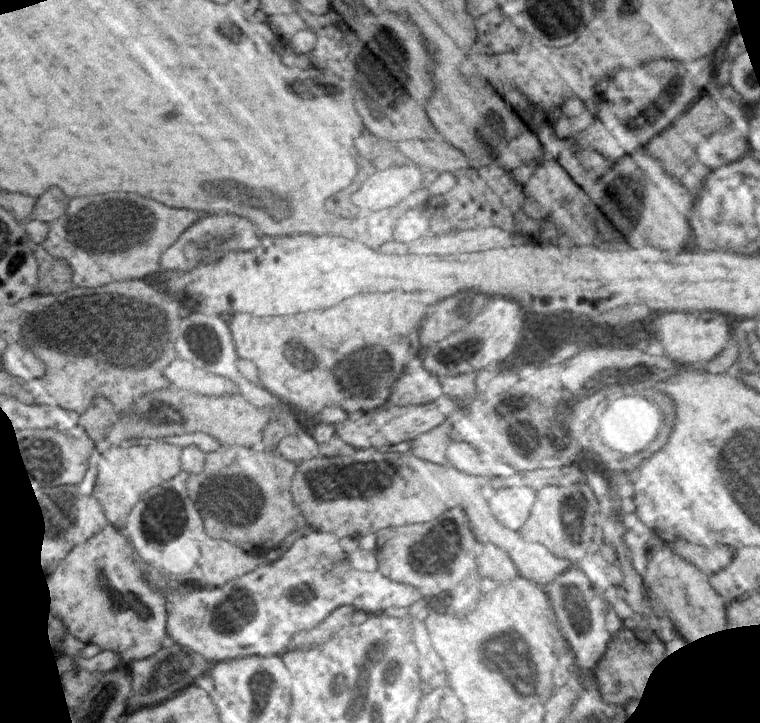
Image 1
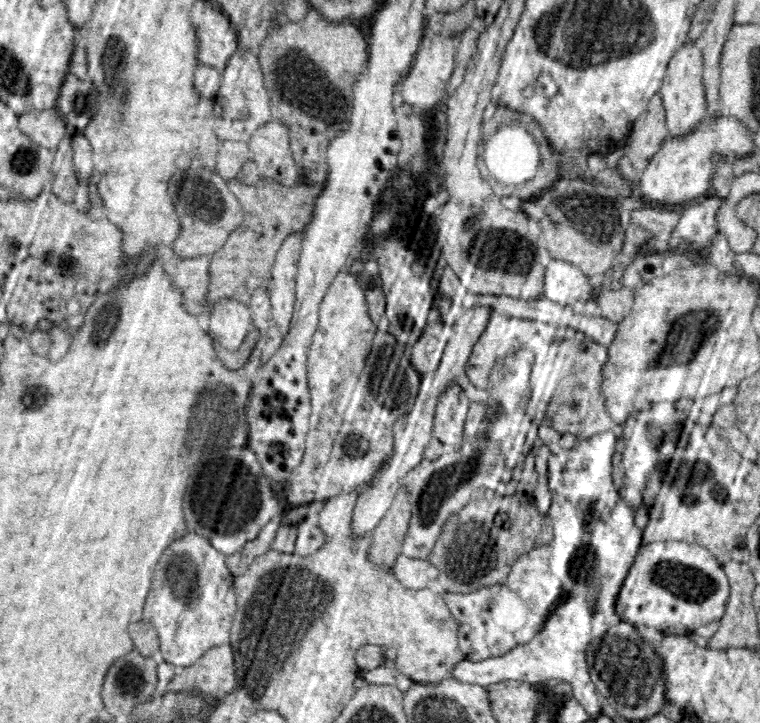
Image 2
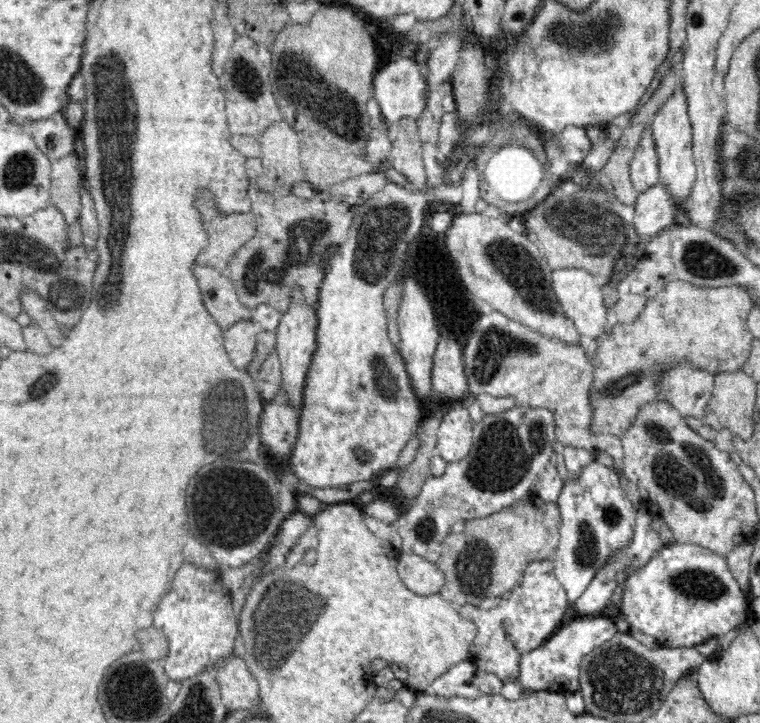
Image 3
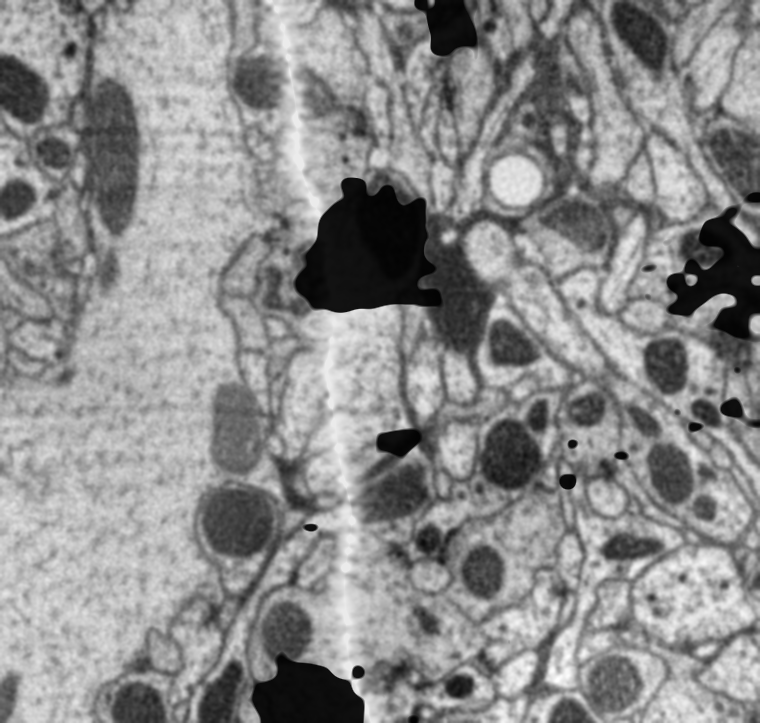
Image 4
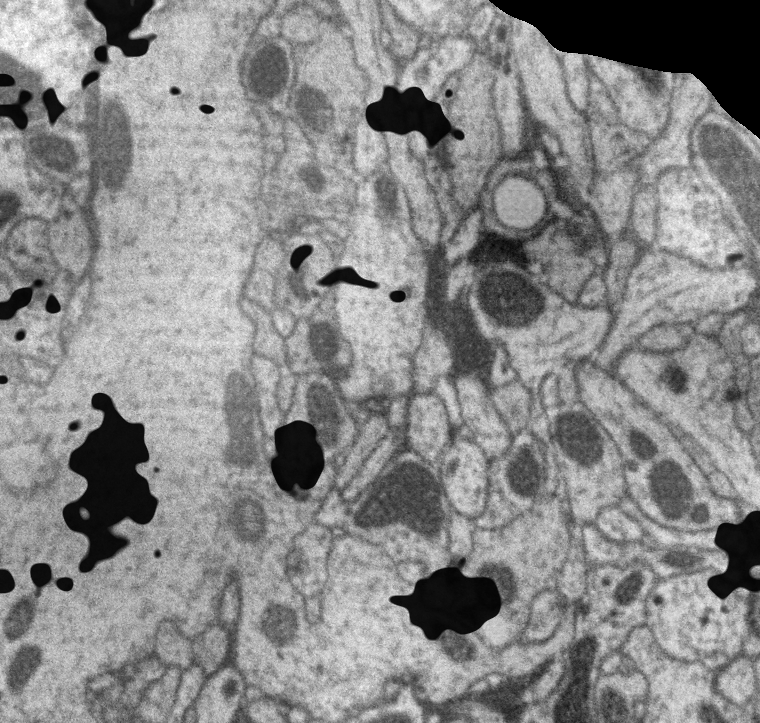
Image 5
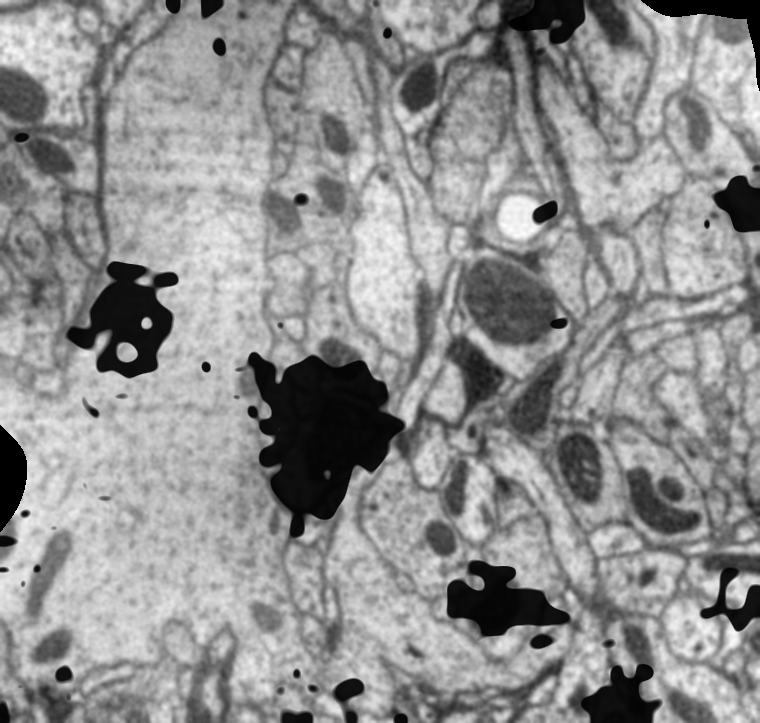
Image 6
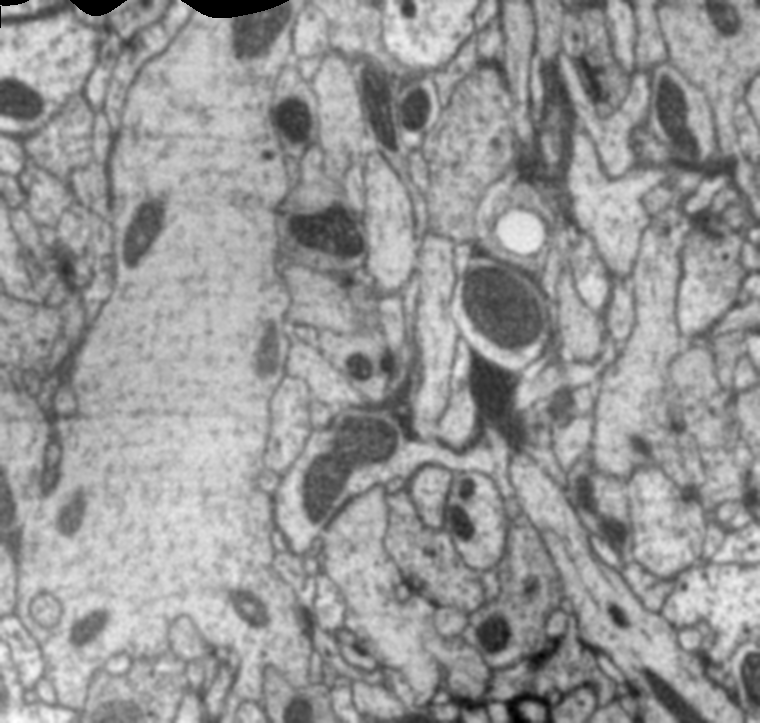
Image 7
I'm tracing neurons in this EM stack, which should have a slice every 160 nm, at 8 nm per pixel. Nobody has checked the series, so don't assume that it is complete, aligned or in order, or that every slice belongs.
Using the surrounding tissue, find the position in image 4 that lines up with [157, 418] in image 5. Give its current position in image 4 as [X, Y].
[158, 426]

